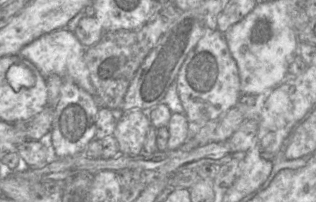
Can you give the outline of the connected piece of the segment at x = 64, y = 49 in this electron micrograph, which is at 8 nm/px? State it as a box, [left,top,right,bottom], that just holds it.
[19,29,97,101]

